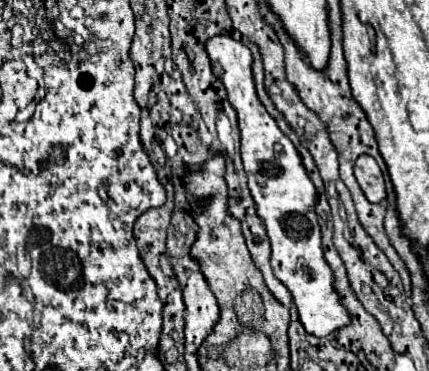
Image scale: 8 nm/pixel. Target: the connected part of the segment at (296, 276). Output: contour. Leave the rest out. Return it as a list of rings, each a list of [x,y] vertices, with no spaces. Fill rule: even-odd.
[[[215,35],[205,43],[205,51],[211,59],[211,67],[215,77],[221,79],[221,83],[227,89],[227,101],[231,103],[231,107],[237,113],[239,119],[239,131],[241,131],[241,159],[243,159],[243,167],[249,179],[249,191],[255,199],[257,205],[257,217],[263,221],[269,241],[271,241],[271,267],[275,277],[289,289],[289,293],[293,295],[295,307],[299,311],[299,321],[305,327],[307,333],[315,335],[315,337],[325,337],[333,331],[337,331],[341,325],[349,323],[349,313],[347,309],[339,303],[339,297],[333,289],[333,273],[331,267],[327,265],[327,261],[323,259],[323,249],[321,249],[321,231],[319,231],[319,223],[317,223],[317,215],[315,215],[315,187],[311,183],[311,179],[307,177],[303,165],[301,165],[301,157],[297,153],[297,149],[293,147],[293,143],[289,141],[289,137],[285,137],[281,133],[281,129],[277,127],[275,119],[265,111],[263,103],[259,101],[257,93],[255,93],[255,83],[253,83],[253,73],[251,73],[251,51],[241,43],[235,41],[229,35]]]

